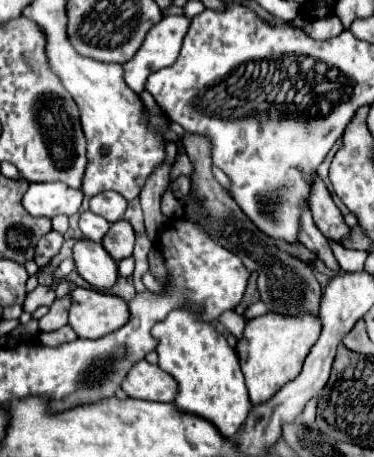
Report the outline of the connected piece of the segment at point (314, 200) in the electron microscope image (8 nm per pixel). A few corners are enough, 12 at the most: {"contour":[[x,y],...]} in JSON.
{"contour":[[311,176],[309,210],[317,228],[337,242],[349,236],[327,186]]}

